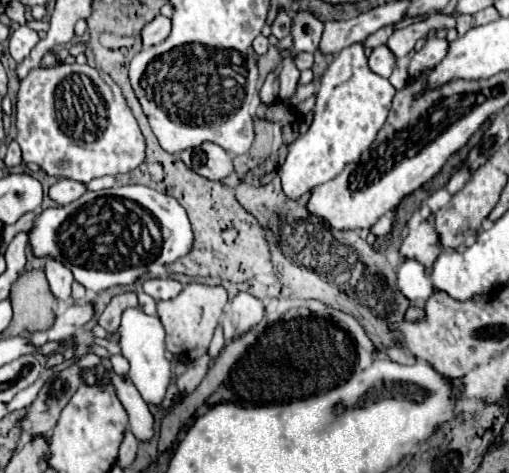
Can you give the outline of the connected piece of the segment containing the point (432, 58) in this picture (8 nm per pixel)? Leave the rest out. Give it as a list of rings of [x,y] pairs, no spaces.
[[[429,37],[427,45],[411,57],[411,61],[409,61],[409,65],[407,65],[409,77],[411,77],[411,79],[417,79],[417,77],[429,73],[429,71],[445,57],[447,45],[449,45],[449,43],[447,43],[445,39]]]

